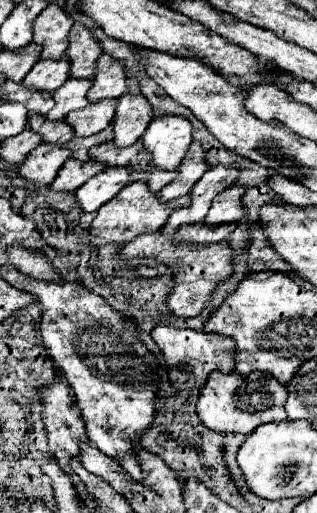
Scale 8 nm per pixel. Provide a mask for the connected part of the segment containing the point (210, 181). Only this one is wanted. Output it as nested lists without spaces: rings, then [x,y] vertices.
[[[209,167],[207,173],[197,181],[197,185],[191,191],[191,205],[175,209],[167,221],[167,225],[161,229],[163,235],[173,235],[181,225],[185,223],[197,223],[203,221],[207,215],[211,201],[223,193],[227,187],[231,187],[239,179],[239,169],[235,167]]]

